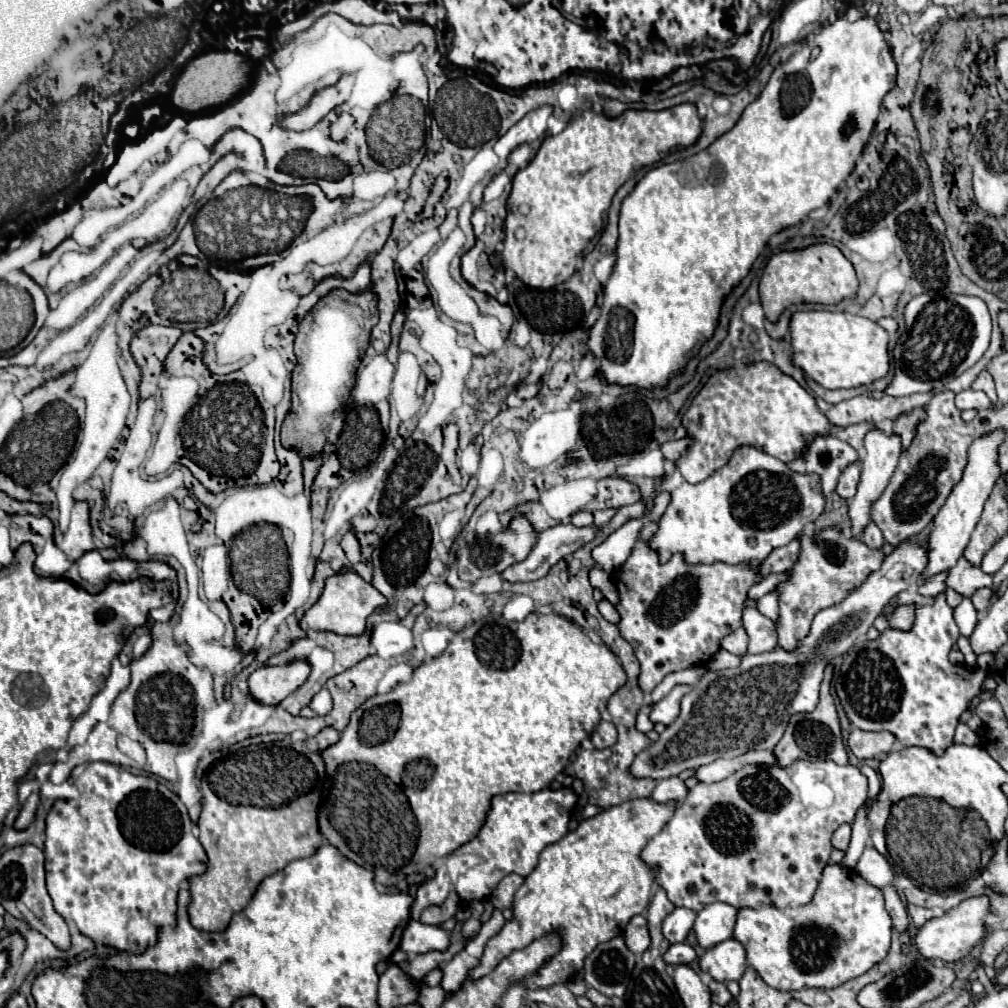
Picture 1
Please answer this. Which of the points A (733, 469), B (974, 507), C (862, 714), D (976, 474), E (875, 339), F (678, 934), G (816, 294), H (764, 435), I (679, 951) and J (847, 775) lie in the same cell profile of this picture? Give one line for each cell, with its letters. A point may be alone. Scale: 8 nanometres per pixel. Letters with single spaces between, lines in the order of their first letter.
A
B D
C
E
F
G
H
I
J

